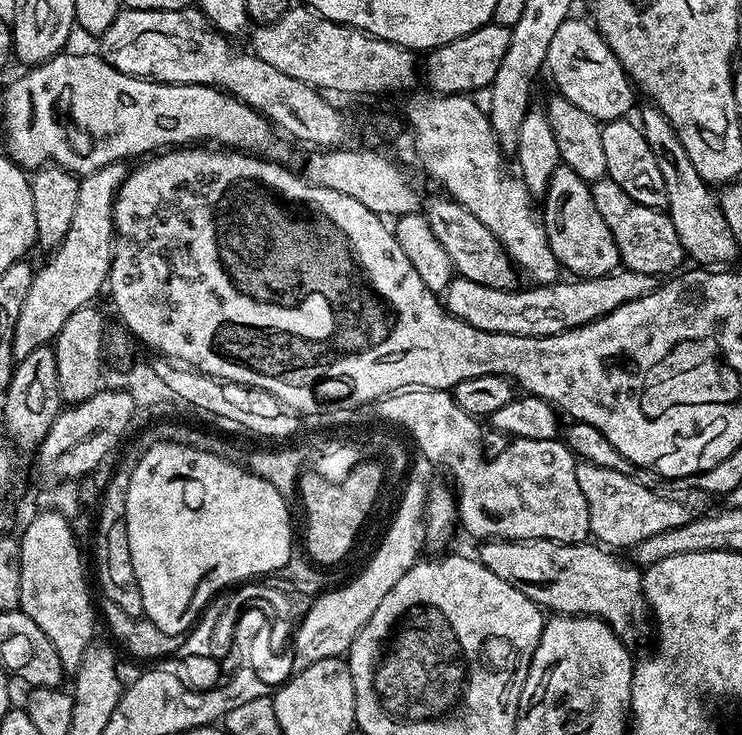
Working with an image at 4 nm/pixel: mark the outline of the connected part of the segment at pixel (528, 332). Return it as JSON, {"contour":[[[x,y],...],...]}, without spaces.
{"contour":[[[617,270],[606,276],[589,276],[587,278],[568,278],[565,284],[553,282],[539,286],[528,286],[525,292],[507,288],[491,288],[485,284],[474,282],[470,278],[457,275],[442,293],[442,304],[449,316],[457,316],[462,322],[487,332],[502,334],[518,334],[519,336],[557,336],[571,328],[594,322],[622,306],[626,302],[634,302],[646,294],[650,294],[658,286],[657,277],[650,274],[638,274],[627,270]]]}

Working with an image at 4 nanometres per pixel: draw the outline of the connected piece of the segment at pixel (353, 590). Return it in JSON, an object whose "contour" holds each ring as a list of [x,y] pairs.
{"contour":[[[412,480],[404,488],[404,497],[396,508],[396,517],[388,524],[372,561],[353,578],[349,584],[341,588],[325,591],[325,596],[320,596],[308,608],[304,621],[294,632],[294,639],[291,641],[293,650],[293,666],[296,672],[306,670],[306,666],[314,666],[314,662],[322,662],[326,658],[340,658],[351,648],[354,638],[366,626],[366,622],[378,610],[382,598],[390,594],[394,582],[406,574],[413,564],[417,563],[421,555],[424,502],[426,499],[425,485]]]}

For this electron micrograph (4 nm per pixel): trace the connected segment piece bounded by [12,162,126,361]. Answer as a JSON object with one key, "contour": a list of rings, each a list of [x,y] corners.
{"contour":[[[120,162],[107,164],[105,168],[99,168],[97,172],[80,180],[78,206],[74,210],[74,218],[70,218],[70,230],[66,230],[66,238],[47,257],[48,261],[41,268],[35,269],[30,290],[24,296],[22,310],[14,326],[13,361],[26,358],[26,354],[34,354],[34,350],[51,345],[66,320],[75,311],[91,305],[100,291],[105,291],[114,243],[112,203],[125,178],[124,167]]]}

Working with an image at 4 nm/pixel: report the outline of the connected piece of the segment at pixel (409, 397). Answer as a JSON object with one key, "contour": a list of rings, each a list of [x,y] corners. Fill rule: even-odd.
{"contour":[[[405,388],[401,391],[394,392],[390,396],[385,396],[379,401],[378,408],[380,412],[392,424],[401,424],[406,431],[412,435],[412,440],[416,443],[416,448],[429,460],[432,464],[437,464],[440,468],[445,468],[452,475],[452,480],[456,483],[454,487],[454,495],[456,498],[456,510],[458,513],[458,524],[462,529],[465,528],[472,536],[477,536],[477,541],[487,542],[490,540],[553,540],[559,544],[583,544],[590,536],[590,510],[586,506],[586,498],[582,498],[582,490],[578,487],[578,478],[576,477],[577,457],[571,448],[563,439],[555,440],[521,440],[513,439],[510,447],[502,450],[502,454],[498,454],[498,458],[484,459],[482,451],[482,427],[481,421],[475,416],[466,414],[466,410],[462,410],[458,406],[455,395],[451,391],[443,388]]]}

